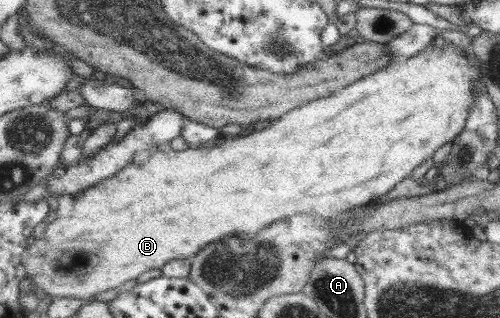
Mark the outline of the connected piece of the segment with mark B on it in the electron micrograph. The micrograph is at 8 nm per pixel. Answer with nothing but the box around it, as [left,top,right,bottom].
[22,44,480,300]

